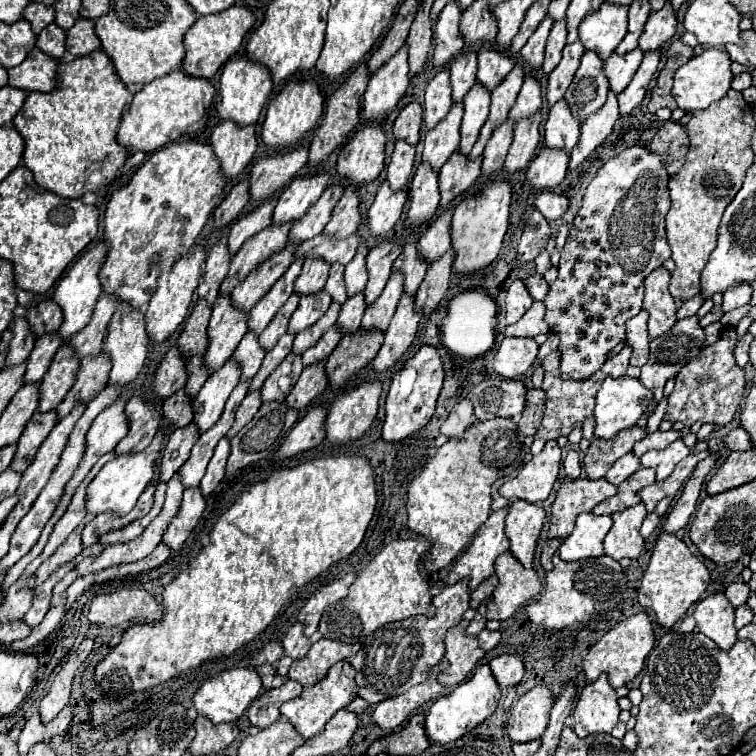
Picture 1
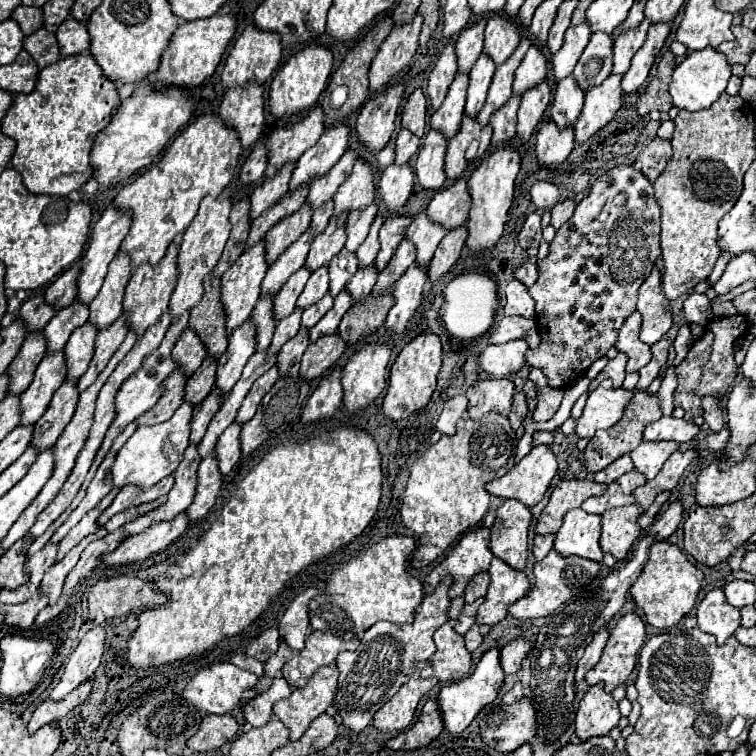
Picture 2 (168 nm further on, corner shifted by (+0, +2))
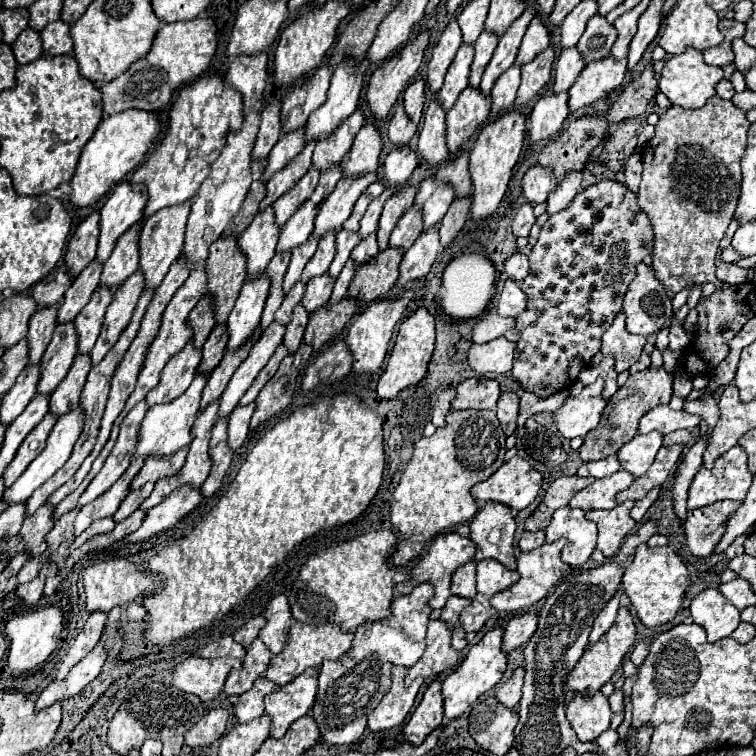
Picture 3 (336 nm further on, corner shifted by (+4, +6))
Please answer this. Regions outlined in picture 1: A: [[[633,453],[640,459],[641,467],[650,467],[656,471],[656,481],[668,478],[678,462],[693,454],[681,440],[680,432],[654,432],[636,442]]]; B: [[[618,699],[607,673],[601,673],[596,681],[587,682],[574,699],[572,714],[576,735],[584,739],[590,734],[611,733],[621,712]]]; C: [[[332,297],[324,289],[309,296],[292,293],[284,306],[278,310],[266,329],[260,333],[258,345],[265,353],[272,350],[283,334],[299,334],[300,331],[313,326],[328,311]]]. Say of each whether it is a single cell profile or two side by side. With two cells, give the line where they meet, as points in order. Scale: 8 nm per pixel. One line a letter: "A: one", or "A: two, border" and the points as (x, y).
A: two, border (680, 439), (675, 439), (660, 449), (648, 449), (639, 458)
B: one
C: two, border (301, 296), (287, 323), (287, 332)

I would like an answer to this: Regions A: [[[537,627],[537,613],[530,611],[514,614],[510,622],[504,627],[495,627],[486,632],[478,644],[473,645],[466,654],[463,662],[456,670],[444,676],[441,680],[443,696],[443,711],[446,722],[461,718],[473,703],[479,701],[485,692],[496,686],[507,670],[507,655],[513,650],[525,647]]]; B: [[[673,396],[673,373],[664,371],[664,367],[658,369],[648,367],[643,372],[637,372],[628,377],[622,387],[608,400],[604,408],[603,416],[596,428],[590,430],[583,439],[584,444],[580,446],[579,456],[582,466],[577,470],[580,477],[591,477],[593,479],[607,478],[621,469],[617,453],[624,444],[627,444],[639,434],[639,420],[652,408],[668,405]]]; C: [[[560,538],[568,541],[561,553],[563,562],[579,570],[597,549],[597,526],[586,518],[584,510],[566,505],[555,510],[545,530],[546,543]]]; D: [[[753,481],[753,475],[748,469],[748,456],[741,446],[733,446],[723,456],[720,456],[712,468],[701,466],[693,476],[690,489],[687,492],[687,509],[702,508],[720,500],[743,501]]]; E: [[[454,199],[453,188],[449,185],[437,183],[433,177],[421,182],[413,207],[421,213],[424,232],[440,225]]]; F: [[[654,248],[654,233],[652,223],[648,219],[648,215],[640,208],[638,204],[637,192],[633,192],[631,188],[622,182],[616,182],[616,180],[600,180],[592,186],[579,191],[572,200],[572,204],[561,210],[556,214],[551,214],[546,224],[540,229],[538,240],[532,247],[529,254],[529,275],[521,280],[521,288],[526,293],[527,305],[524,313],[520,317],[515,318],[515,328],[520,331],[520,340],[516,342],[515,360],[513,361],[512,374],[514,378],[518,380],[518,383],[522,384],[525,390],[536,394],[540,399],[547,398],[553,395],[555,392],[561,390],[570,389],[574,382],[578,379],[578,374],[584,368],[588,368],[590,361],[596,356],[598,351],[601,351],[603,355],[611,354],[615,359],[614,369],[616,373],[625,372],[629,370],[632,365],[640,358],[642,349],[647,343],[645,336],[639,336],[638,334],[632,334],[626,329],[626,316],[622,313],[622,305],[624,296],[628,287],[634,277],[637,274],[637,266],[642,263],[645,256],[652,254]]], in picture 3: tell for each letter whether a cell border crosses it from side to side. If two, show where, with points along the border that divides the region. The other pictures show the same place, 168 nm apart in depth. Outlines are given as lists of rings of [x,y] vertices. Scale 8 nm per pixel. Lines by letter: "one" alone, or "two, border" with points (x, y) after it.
A: two, border (503, 627), (500, 648), (506, 655)
B: two, border (616, 455), (608, 455), (583, 463)
C: one
D: one
E: one
F: two, border (621, 312), (613, 318), (611, 324), (601, 336), (601, 350)

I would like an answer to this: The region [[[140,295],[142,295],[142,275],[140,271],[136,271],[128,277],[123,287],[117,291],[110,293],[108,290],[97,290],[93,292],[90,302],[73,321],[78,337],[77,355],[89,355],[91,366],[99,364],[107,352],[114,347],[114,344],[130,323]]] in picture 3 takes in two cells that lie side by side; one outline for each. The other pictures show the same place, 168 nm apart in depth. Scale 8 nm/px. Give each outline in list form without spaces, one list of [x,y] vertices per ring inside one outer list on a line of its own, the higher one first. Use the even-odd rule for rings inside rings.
[[[134,272],[126,279],[123,287],[111,292],[112,302],[108,305],[104,315],[102,328],[94,348],[90,351],[91,366],[99,364],[107,352],[114,347],[126,326],[132,319],[134,307],[142,295],[142,275]]]
[[[97,290],[92,293],[90,302],[73,321],[78,337],[77,355],[90,355],[102,328],[104,315],[113,295],[108,290]]]

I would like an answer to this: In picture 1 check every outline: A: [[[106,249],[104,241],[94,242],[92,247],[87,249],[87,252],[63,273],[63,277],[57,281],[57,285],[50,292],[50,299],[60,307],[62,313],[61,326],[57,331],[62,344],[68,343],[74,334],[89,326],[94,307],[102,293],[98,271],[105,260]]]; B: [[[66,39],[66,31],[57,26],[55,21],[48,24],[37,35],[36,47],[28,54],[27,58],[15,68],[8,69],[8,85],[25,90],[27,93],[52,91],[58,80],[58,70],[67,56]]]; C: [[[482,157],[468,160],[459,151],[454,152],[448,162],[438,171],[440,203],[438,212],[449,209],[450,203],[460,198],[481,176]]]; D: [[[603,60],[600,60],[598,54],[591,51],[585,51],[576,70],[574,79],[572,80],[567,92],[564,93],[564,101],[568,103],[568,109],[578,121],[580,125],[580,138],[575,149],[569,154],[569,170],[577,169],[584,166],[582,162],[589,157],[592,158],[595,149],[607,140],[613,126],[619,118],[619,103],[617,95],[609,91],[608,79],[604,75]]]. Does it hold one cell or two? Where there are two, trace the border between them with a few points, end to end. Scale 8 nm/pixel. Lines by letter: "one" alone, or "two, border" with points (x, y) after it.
A: one
B: two, border (36, 47), (39, 47), (52, 58), (60, 58), (62, 60)
C: one
D: two, border (608, 90), (604, 103), (581, 123)

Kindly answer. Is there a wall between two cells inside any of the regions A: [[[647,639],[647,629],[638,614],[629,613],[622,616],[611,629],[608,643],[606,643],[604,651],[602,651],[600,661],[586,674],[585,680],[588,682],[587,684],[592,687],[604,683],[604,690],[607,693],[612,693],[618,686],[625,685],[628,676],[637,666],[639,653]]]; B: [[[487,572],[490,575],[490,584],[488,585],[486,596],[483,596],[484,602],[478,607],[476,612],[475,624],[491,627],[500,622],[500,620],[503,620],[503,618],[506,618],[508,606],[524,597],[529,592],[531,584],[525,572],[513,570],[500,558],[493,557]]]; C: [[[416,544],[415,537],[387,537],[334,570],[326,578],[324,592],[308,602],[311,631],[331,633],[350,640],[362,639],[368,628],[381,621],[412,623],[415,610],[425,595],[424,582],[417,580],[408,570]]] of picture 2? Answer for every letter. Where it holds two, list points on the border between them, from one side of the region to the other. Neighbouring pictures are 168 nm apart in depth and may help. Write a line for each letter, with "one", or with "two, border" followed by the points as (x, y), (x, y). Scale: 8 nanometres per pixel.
A: one
B: one
C: one

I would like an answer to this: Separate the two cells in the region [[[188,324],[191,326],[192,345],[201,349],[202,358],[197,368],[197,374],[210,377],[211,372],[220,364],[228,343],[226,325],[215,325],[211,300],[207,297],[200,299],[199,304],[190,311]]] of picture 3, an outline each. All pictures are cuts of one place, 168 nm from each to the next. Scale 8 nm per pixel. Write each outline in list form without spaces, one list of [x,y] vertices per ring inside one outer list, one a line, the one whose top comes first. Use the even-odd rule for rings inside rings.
[[[207,297],[200,299],[199,304],[190,311],[188,316],[188,324],[191,326],[192,345],[198,349],[202,349],[208,336],[215,328],[214,313],[211,308],[211,300]]]
[[[215,325],[208,340],[202,346],[200,365],[197,368],[197,374],[210,377],[211,372],[220,364],[225,353],[225,345],[228,343],[228,332],[226,325]]]

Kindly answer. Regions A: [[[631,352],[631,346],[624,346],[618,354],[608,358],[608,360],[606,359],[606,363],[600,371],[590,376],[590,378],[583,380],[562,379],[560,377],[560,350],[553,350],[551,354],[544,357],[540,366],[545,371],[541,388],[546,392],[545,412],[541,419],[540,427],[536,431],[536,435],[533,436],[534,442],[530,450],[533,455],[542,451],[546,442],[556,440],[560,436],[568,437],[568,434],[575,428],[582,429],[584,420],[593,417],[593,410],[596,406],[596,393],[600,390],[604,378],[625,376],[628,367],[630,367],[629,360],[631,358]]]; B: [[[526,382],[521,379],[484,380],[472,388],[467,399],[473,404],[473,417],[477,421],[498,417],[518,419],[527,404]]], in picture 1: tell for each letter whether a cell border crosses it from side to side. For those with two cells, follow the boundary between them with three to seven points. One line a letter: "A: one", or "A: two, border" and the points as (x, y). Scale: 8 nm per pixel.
A: one
B: one

